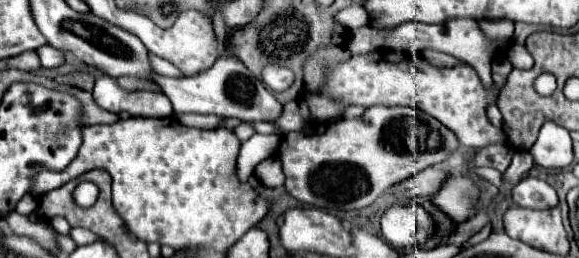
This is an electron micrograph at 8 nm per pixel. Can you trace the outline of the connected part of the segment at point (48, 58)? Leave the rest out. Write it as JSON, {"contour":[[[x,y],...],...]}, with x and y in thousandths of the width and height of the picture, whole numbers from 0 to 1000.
{"contour":[[[85,171],[71,178],[71,186],[64,194],[64,209],[67,209],[71,248],[74,248],[78,264],[95,264],[95,256],[105,256],[105,248],[112,240],[112,209],[109,209],[105,194],[85,178]]]}

